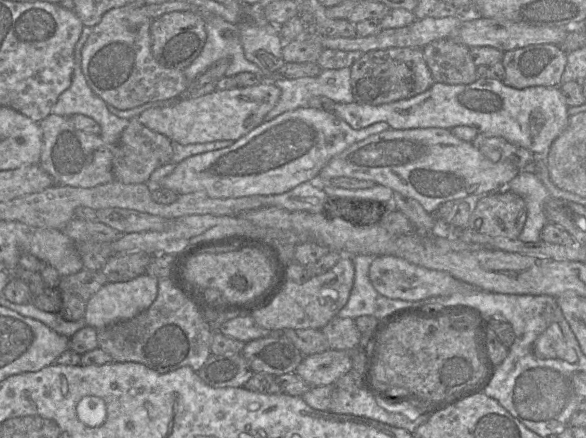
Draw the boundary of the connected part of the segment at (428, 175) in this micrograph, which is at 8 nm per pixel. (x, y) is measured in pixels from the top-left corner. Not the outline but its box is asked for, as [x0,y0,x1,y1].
[318,127,519,215]

